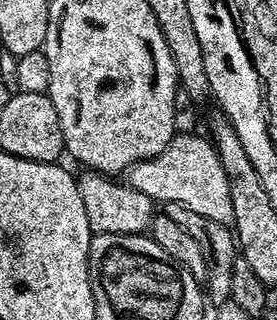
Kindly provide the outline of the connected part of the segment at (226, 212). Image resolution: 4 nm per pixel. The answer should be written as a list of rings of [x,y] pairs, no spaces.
[[[200,132],[173,134],[170,144],[166,144],[166,148],[156,158],[139,162],[137,166],[133,166],[131,170],[127,171],[126,182],[138,192],[150,196],[153,203],[173,202],[174,204],[182,204],[186,208],[190,208],[190,212],[198,212],[198,216],[206,216],[206,220],[214,220],[226,227],[231,227],[235,220],[230,184],[226,172],[223,171],[219,154],[213,143],[207,137],[204,139]]]

